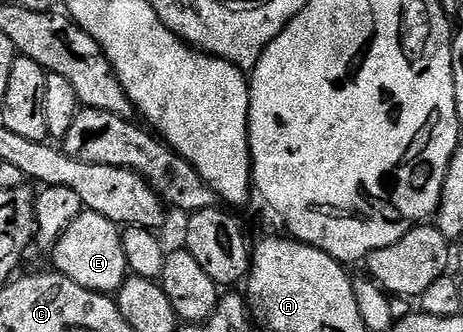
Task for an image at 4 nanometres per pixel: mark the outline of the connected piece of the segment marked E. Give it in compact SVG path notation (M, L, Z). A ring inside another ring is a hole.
M90 211L80 213L77 219L69 223L69 227L65 227L63 234L56 239L49 256L55 264L52 265L54 272L73 279L73 283L81 283L81 287L94 293L118 294L129 276L120 226L105 219L105 215Z

